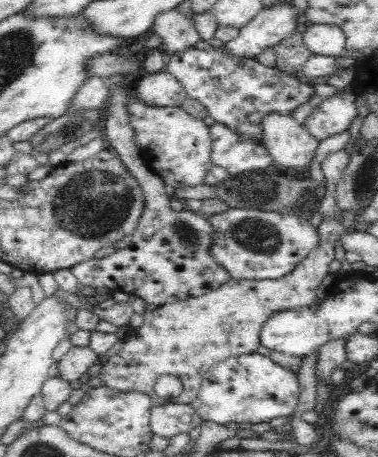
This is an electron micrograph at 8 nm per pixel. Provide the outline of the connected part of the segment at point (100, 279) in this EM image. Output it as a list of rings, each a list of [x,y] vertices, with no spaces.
[[[127,74],[112,75],[104,78],[109,93],[103,106],[103,123],[107,143],[128,168],[129,173],[139,182],[144,195],[143,214],[129,240],[129,247],[102,258],[80,262],[70,268],[79,284],[91,288],[121,290],[129,295],[143,298],[146,303],[163,305],[178,300],[201,296],[215,290],[229,280],[229,273],[219,265],[211,253],[211,232],[213,227],[204,215],[185,207],[181,211],[171,209],[164,181],[154,174],[141,156],[141,149],[135,141],[133,128],[130,127],[126,103],[129,84]]]

